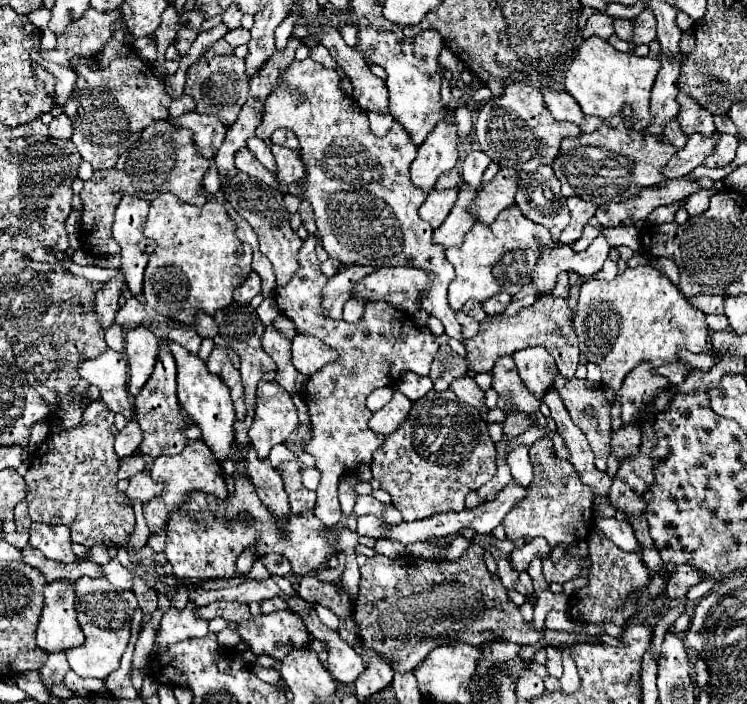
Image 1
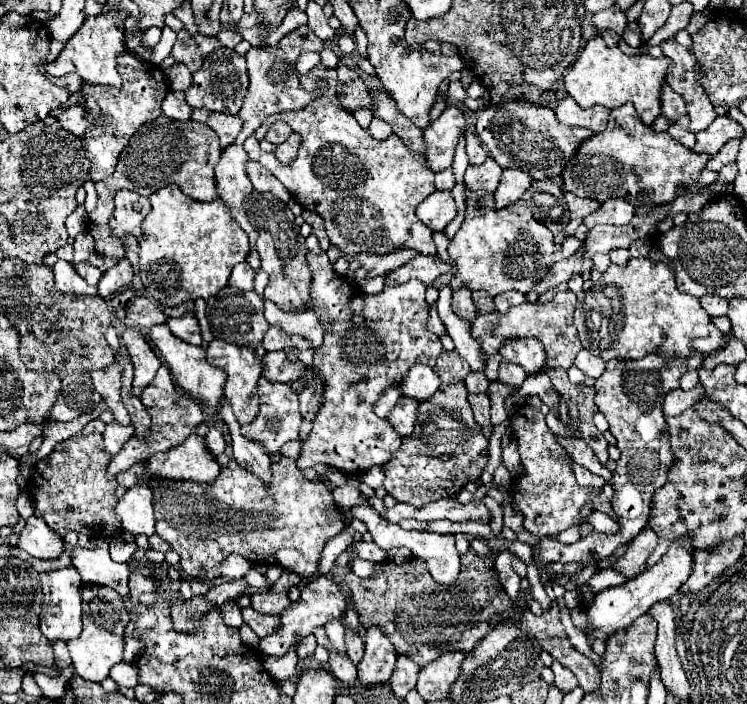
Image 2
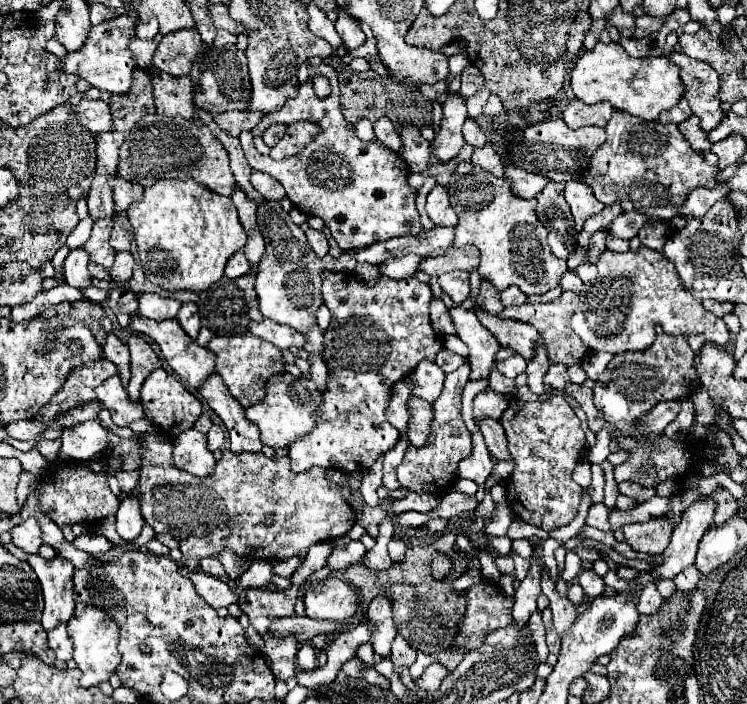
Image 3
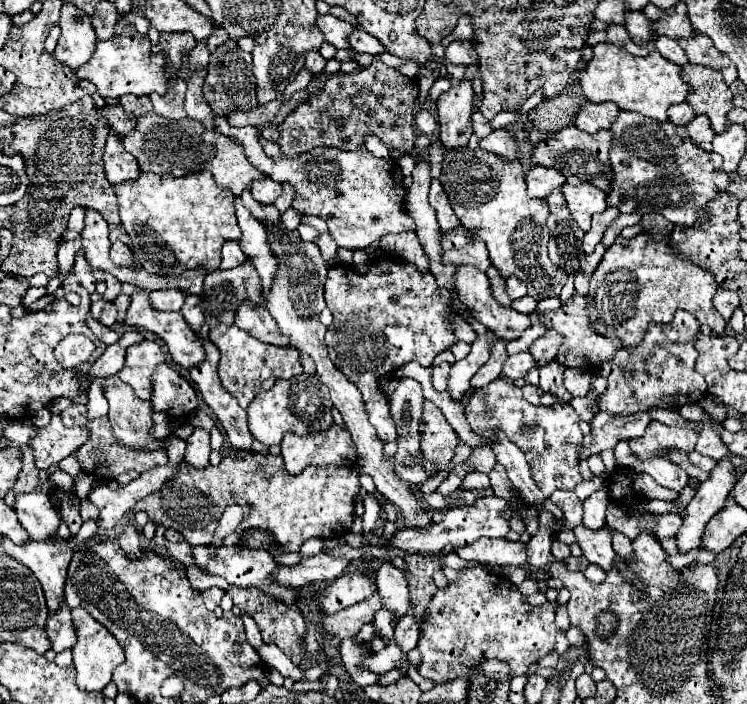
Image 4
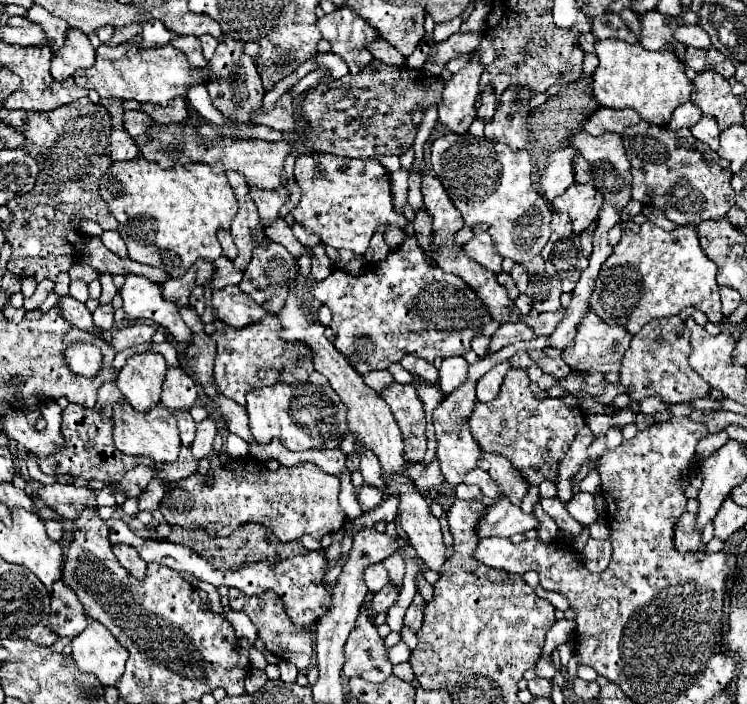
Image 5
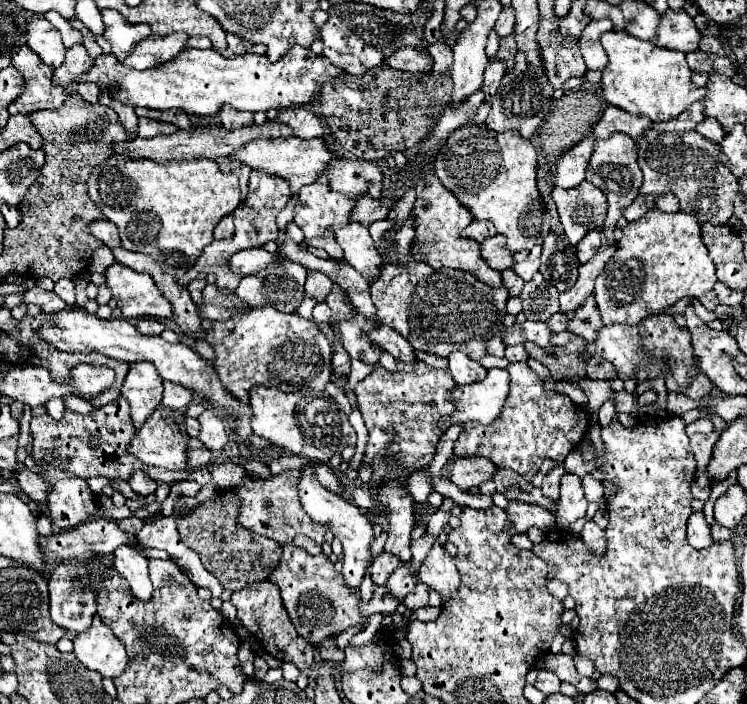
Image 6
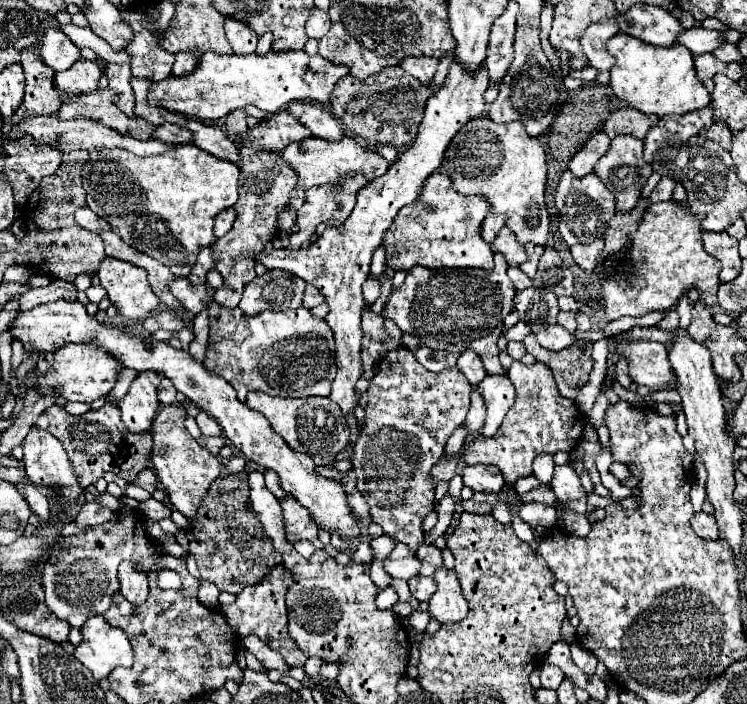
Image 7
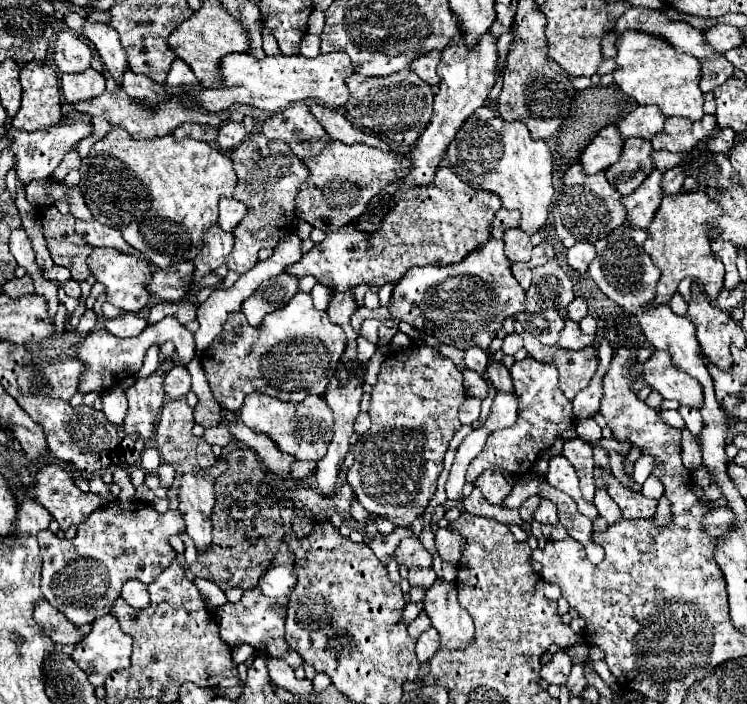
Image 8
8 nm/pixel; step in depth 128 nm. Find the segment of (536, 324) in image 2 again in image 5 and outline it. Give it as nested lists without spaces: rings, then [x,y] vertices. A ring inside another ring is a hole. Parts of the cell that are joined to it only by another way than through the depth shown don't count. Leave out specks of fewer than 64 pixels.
[[[588,312],[584,316],[584,320],[580,322],[576,338],[564,348],[562,358],[576,372],[590,372],[590,370],[598,370],[604,374],[606,372],[620,372],[622,356],[628,350],[630,340],[632,340],[632,334],[628,334],[628,330],[624,326],[620,326],[620,324],[608,326],[600,316]]]

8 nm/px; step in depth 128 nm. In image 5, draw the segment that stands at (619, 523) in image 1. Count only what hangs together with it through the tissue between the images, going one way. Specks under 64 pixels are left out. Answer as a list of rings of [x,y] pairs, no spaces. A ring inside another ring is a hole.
[[[578,492],[574,494],[568,502],[566,502],[566,510],[570,512],[570,516],[574,520],[578,520],[580,524],[588,526],[598,518],[598,512],[594,510],[594,498],[588,492]]]

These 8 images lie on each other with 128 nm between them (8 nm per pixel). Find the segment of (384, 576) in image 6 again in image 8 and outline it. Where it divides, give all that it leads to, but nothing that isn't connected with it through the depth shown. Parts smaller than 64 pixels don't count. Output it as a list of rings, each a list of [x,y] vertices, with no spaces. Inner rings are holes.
[[[404,538],[396,548],[396,560],[400,566],[432,566],[432,554],[422,546],[418,538]]]

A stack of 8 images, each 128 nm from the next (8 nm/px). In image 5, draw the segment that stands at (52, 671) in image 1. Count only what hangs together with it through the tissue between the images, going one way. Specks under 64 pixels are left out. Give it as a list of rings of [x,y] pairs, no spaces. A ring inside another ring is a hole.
[[[62,580],[52,586],[50,626],[60,636],[78,636],[86,628],[86,612],[80,598]]]

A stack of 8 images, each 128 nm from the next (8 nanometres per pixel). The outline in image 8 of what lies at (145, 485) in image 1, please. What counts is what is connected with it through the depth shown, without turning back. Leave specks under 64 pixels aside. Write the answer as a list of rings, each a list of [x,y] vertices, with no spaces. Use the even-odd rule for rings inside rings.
[[[128,580],[124,586],[122,586],[122,598],[136,610],[144,610],[150,606],[150,598],[148,598],[148,590],[146,590],[146,584],[142,582],[136,582],[136,580]]]

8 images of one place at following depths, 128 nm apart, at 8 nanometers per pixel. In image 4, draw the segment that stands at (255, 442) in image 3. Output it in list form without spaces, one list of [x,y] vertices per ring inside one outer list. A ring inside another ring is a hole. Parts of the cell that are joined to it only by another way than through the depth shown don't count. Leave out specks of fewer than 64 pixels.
[[[200,338],[200,342],[202,342],[202,346],[204,346],[206,358],[204,358],[198,366],[190,368],[190,378],[192,378],[192,382],[196,384],[196,388],[200,390],[202,398],[204,398],[204,402],[212,408],[212,412],[214,412],[214,414],[216,414],[216,418],[218,418],[218,422],[222,424],[224,434],[226,434],[226,438],[228,438],[230,446],[232,446],[232,448],[250,448],[254,438],[252,438],[250,430],[248,430],[248,424],[246,424],[246,410],[244,410],[244,408],[240,408],[240,404],[236,402],[236,398],[232,398],[232,396],[230,396],[230,394],[222,388],[220,378],[218,378],[218,372],[216,372],[220,352],[218,352],[218,348],[214,346],[214,342],[210,342],[208,338]]]

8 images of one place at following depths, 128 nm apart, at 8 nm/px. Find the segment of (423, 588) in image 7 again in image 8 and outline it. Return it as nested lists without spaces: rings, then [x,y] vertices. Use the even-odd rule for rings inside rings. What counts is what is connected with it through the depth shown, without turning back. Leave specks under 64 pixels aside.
[[[410,568],[408,570],[408,582],[410,586],[422,586],[422,588],[430,588],[436,582],[436,574],[434,568]]]

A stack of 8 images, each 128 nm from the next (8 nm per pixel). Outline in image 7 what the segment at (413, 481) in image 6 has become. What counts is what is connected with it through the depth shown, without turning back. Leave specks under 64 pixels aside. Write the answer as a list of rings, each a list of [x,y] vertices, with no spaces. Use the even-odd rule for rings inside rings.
[[[512,362],[506,376],[516,388],[516,402],[508,410],[500,430],[492,438],[478,436],[470,446],[463,445],[458,454],[454,454],[452,458],[446,458],[443,454],[442,462],[438,462],[431,470],[436,482],[449,482],[453,478],[458,457],[463,452],[463,459],[468,466],[478,466],[478,464],[498,466],[500,472],[504,474],[504,480],[508,484],[514,484],[518,478],[532,474],[532,460],[540,452],[550,452],[550,454],[560,450],[570,452],[580,442],[586,426],[586,416],[578,410],[574,402],[568,402],[568,398],[560,398],[552,370],[546,364],[534,362],[526,366],[522,362]]]

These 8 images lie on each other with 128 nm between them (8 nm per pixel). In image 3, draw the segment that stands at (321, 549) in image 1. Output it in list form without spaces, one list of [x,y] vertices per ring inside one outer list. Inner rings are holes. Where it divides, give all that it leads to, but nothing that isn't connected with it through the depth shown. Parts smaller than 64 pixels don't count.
[[[108,332],[106,334],[106,344],[104,344],[104,356],[120,366],[120,378],[122,378],[124,388],[126,388],[126,384],[128,384],[128,360],[130,360],[128,346],[124,342],[120,342],[118,336]],[[146,434],[144,436],[144,458],[140,466],[138,480],[138,498],[144,520],[154,528],[154,532],[172,534],[182,550],[182,564],[188,570],[198,568],[198,560],[204,556],[214,556],[216,550],[228,546],[236,550],[236,554],[244,554],[254,560],[262,558],[280,558],[286,560],[290,556],[306,556],[308,548],[322,540],[334,540],[350,532],[356,522],[356,514],[352,506],[342,496],[342,484],[326,478],[328,470],[314,466],[302,474],[294,474],[290,470],[288,456],[268,458],[262,452],[224,452],[222,460],[216,462],[212,474],[208,478],[196,478],[172,462],[172,442],[162,434]]]

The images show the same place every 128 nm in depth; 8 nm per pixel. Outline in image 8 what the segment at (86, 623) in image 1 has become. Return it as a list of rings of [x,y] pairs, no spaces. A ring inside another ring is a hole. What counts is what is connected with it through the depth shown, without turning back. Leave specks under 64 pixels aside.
[[[106,614],[92,622],[92,632],[76,644],[72,658],[82,670],[94,666],[88,680],[94,686],[102,686],[112,672],[130,666],[130,654],[132,638],[122,632],[112,614]]]

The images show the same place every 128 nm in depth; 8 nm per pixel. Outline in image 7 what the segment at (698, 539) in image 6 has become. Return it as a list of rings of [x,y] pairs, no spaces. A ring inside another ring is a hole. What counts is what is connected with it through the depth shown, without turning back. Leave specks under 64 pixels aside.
[[[696,512],[692,518],[692,530],[704,538],[704,540],[716,540],[718,538],[718,530],[716,530],[716,520],[712,514],[706,512]]]

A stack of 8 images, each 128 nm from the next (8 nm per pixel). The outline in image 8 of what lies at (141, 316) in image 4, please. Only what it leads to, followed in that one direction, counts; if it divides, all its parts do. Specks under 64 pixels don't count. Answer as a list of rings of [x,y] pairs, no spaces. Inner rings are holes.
[[[94,248],[92,254],[88,256],[88,266],[90,266],[90,274],[106,286],[106,296],[110,304],[118,306],[124,312],[138,312],[140,308],[146,306],[150,298],[148,290],[144,290],[144,278],[148,278],[148,270],[150,270],[146,260],[124,254],[114,248]]]

